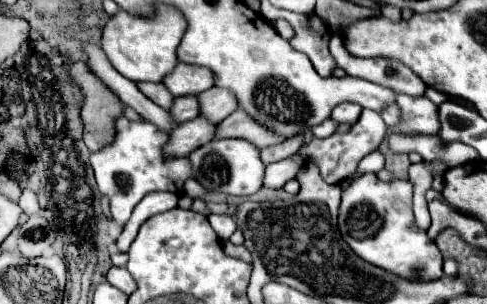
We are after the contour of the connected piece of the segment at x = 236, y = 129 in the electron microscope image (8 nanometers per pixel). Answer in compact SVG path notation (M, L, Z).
M237 109L233 111L227 119L223 119L219 123L219 131L217 131L219 139L247 139L249 143L253 143L255 147L267 147L267 145L275 145L281 143L283 137L277 137L275 133L267 131L265 127L261 127L259 123L255 123L245 111Z

